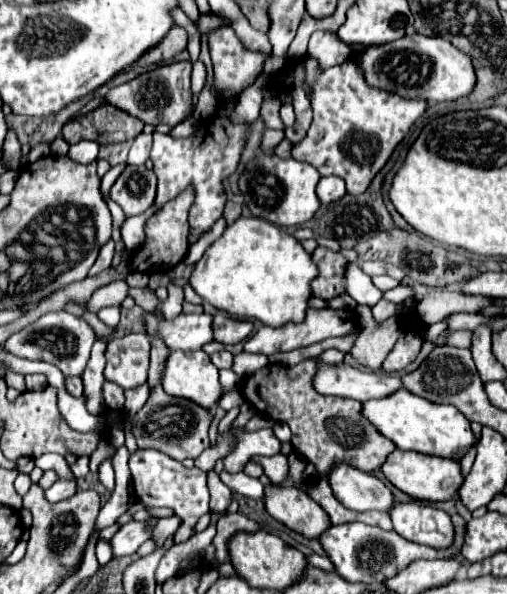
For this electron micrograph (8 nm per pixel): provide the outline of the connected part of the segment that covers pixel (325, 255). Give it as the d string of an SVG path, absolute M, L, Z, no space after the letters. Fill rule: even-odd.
M316 247L312 253L314 265L318 265L318 277L312 281L312 293L320 299L330 299L346 291L344 267L346 259L342 253L330 251L328 247Z

